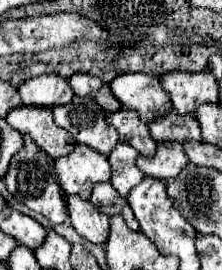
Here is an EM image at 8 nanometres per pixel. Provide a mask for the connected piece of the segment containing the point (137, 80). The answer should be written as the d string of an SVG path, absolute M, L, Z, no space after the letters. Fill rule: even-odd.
M124 73L110 83L110 89L122 107L136 111L146 125L172 111L170 97L160 87L160 79L154 75Z

